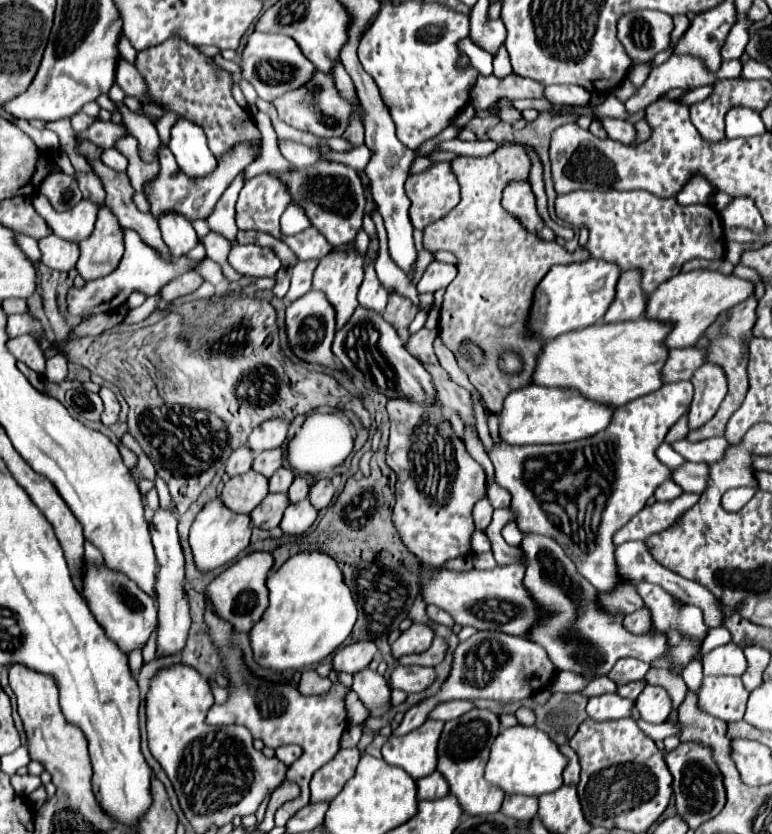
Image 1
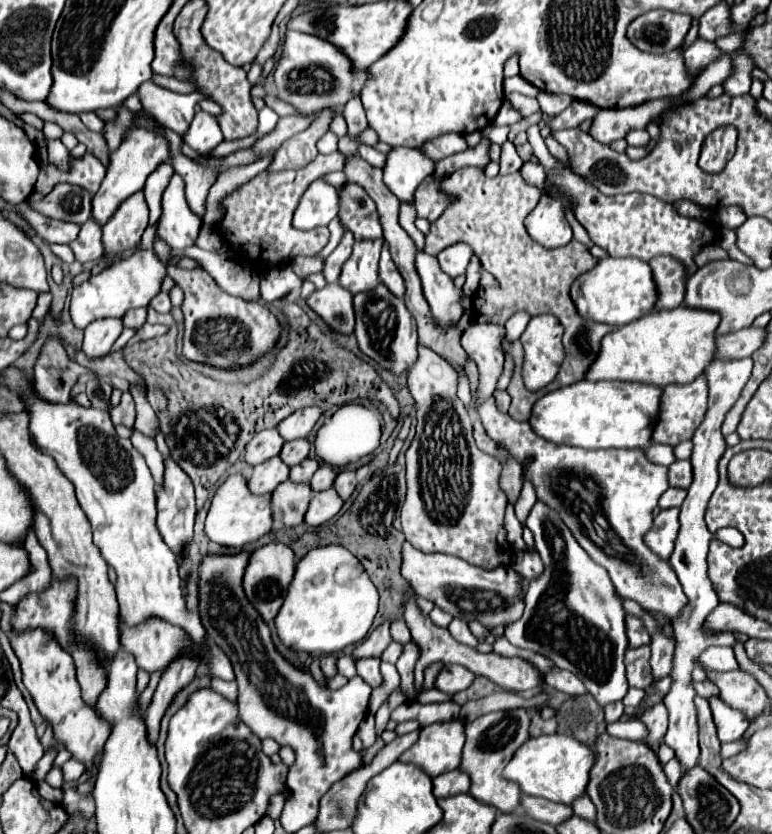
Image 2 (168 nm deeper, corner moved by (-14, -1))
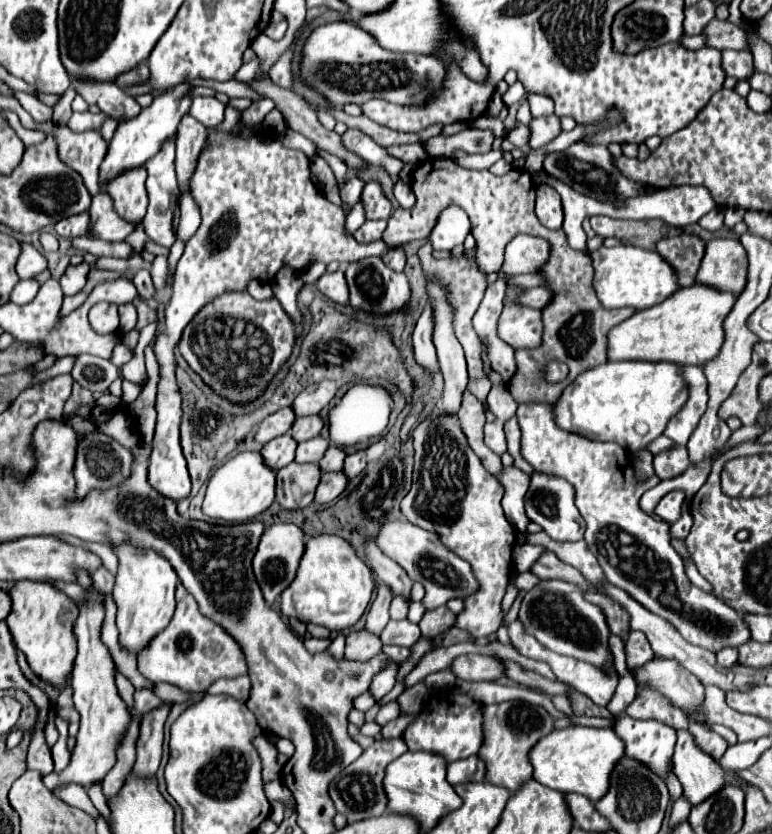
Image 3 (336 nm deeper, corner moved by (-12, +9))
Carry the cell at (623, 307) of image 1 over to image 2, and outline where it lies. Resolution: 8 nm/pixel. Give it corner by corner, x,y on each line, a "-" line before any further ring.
660,255
658,259
652,259
650,267
658,287
656,311
674,309
682,305
686,293
686,279
688,279
686,267
682,267
678,259
670,259
668,255

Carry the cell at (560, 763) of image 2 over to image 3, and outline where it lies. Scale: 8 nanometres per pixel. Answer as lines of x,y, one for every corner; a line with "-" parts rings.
566,727
554,729
550,735
542,737
528,753
534,767
532,777
562,793
578,793
590,801
598,801
608,791
608,773
612,765
624,755
624,743
612,729
592,729
592,727

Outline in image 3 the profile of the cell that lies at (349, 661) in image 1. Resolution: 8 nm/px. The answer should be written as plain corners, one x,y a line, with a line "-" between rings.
380,585
378,587
378,595
376,599
372,601
372,605
368,607
368,617
366,617
366,631
374,633
374,635
380,635
382,629
386,627
386,623
390,621
388,617
388,607
390,607
390,601
392,601
392,593
386,585

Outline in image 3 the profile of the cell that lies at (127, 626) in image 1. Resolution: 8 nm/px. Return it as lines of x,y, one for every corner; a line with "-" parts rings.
186,593
178,597
178,607
168,627
152,637
138,653
138,671
148,681
166,681
184,691
206,691
216,679
246,675
246,661
240,653
240,645
236,645
224,629
208,621
208,617
198,611
196,601

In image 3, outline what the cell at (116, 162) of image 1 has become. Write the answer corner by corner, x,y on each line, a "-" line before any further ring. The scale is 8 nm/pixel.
181,83
173,89
154,97
150,107
142,109
136,117
124,121
118,125
112,141
110,141
110,149
106,159
100,165
100,187
104,189
114,177
122,175
128,169
136,169
140,165
146,165
158,151
160,147
170,139
171,135
176,132
177,126
181,118
189,112
192,101
188,97
188,83

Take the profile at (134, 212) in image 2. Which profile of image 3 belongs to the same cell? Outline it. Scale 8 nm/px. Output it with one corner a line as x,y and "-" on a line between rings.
130,169
122,173
110,185
106,185
106,193
114,201
114,211
128,223
140,223
144,219
148,207
148,193
144,189
146,169

